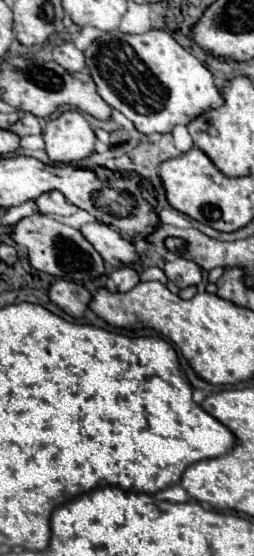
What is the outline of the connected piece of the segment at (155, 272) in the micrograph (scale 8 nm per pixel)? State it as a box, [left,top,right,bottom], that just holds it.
[141,267,167,285]

